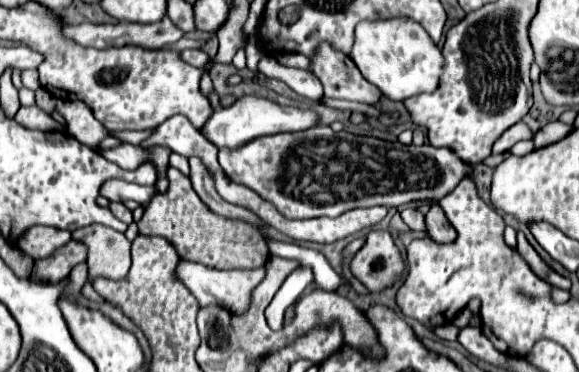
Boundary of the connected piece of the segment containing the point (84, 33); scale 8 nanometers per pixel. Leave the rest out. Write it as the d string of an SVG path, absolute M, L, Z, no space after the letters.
M162 18L156 24L134 24L134 22L90 24L90 22L84 22L78 26L64 26L64 36L72 38L80 46L92 46L92 48L136 44L148 50L160 50L180 40L180 28L172 24L170 18Z

